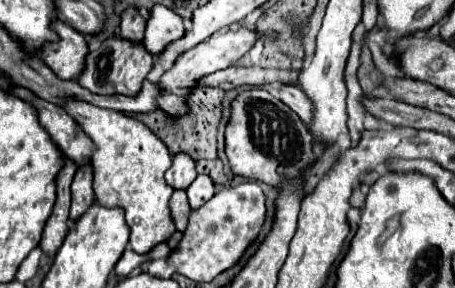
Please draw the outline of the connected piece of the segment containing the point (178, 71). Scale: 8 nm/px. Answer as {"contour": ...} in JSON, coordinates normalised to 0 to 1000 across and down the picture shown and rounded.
{"contour":[[[543,97],[490,104],[490,111],[468,118],[451,146],[433,153],[429,167],[411,174],[407,188],[398,188],[398,201],[389,201],[380,236],[354,264],[349,285],[354,285],[354,299],[363,299],[363,313],[371,313],[371,326],[363,326],[363,340],[354,340],[354,354],[345,354],[345,368],[354,382],[363,382],[367,396],[398,396],[398,382],[407,382],[407,340],[411,340],[424,285],[433,285],[437,271],[446,271],[464,250],[512,229],[516,215],[525,215],[525,201],[534,201],[534,188],[543,188],[560,160],[565,139],[569,139],[569,118],[560,104],[543,104]]]}

